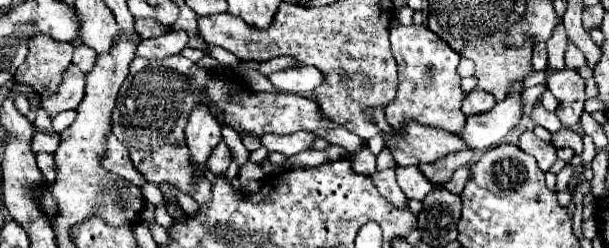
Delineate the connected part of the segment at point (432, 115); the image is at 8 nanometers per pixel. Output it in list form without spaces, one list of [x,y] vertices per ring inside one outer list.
[[[396,25],[390,29],[392,55],[398,63],[398,93],[392,103],[388,103],[386,121],[400,129],[408,121],[416,121],[420,125],[440,127],[450,133],[458,133],[464,129],[464,91],[460,89],[460,75],[456,67],[460,63],[460,55],[448,47],[434,31],[428,31],[426,25]]]

